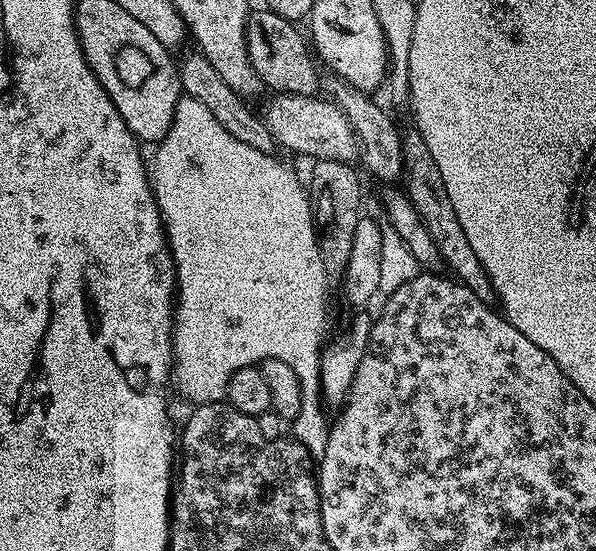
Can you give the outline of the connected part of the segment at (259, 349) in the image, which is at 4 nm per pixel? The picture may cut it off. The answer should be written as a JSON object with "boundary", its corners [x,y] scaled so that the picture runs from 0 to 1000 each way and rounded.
{"boundary":[[[305,174],[294,194],[294,216],[287,223],[287,238],[262,265],[263,279],[253,285],[253,334],[257,359],[263,363],[263,381],[270,387],[270,403],[277,407],[277,426],[284,441],[284,457],[290,461],[290,486],[297,492],[297,523],[294,526],[294,566],[290,570],[290,673],[289,690],[294,706],[310,721],[319,721],[331,735],[352,735],[361,724],[376,722],[381,695],[394,673],[416,662],[436,664],[448,652],[475,652],[495,681],[502,681],[502,695],[508,710],[508,731],[502,753],[488,766],[490,791],[503,808],[512,809],[520,824],[537,826],[545,819],[552,795],[554,766],[545,766],[545,750],[539,744],[539,637],[545,612],[545,486],[532,439],[532,417],[525,412],[525,397],[518,377],[518,354],[513,338],[498,323],[498,314],[485,299],[477,299],[458,278],[431,274],[403,252],[394,252],[341,187],[326,176]]]}

